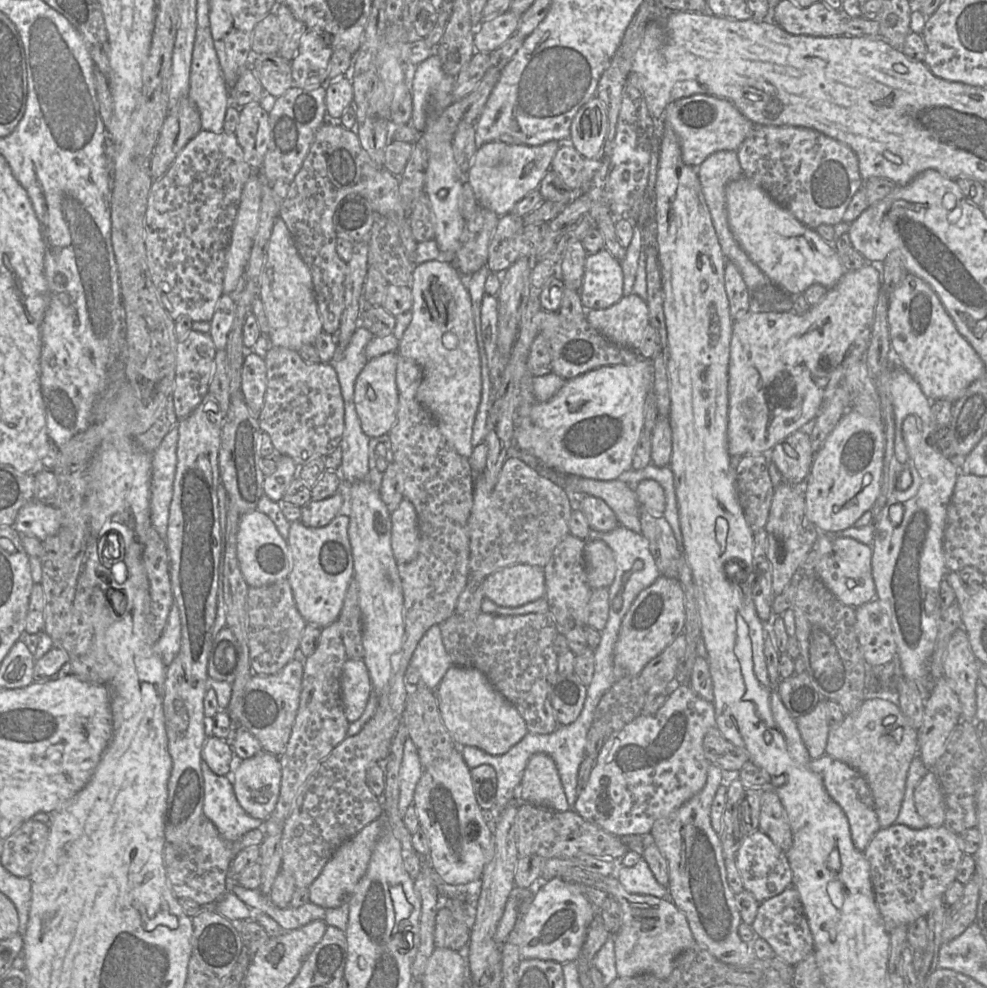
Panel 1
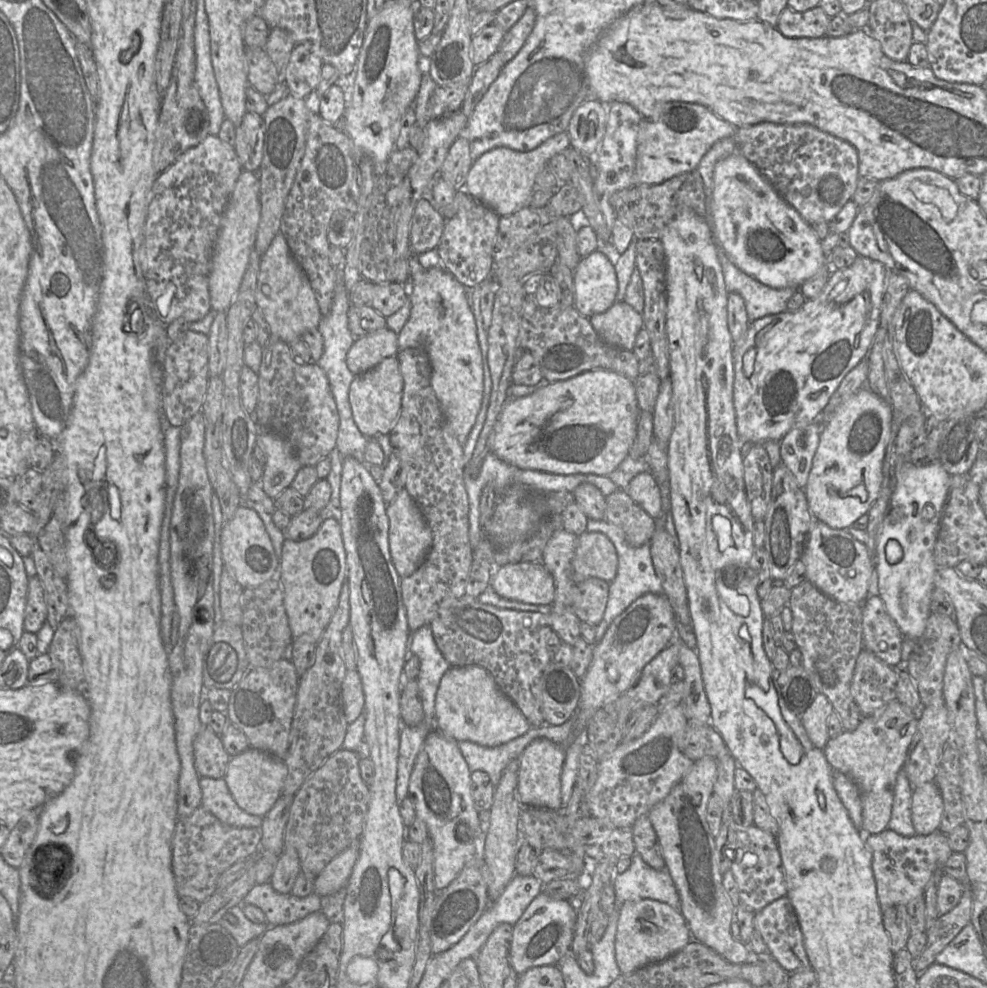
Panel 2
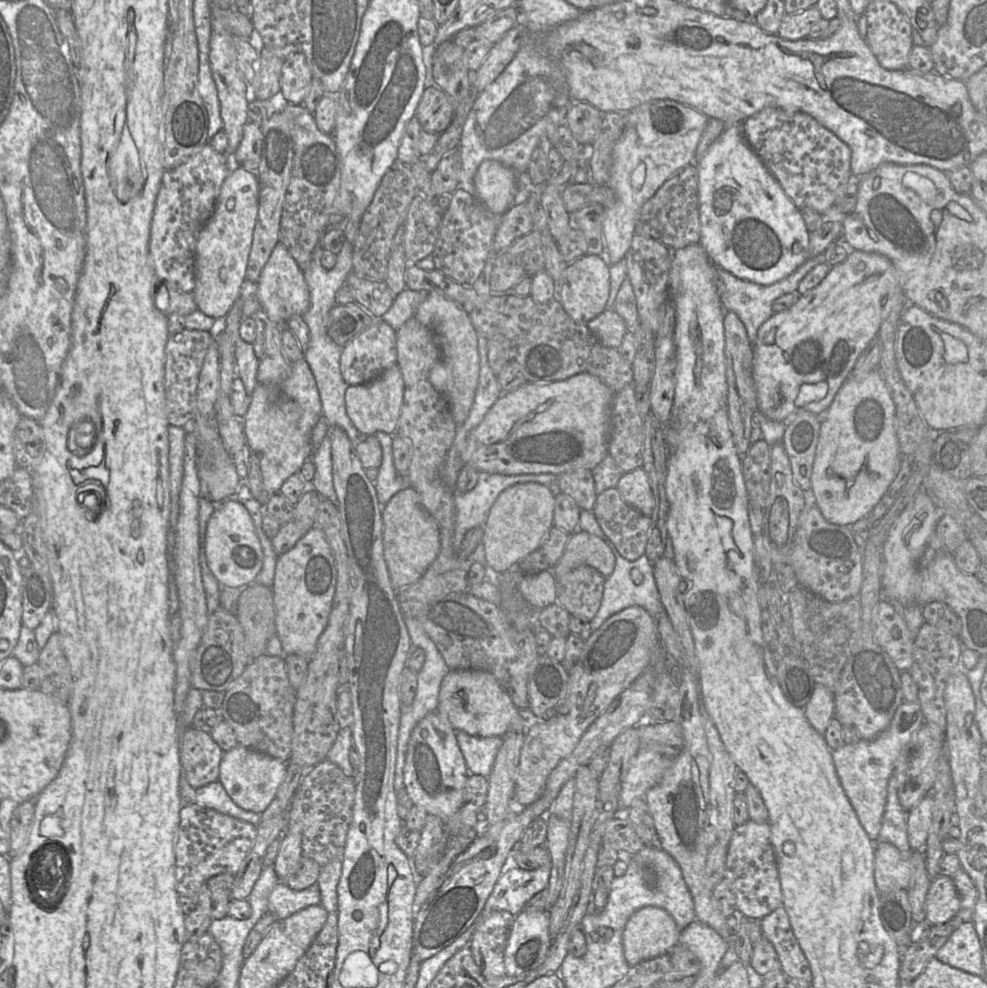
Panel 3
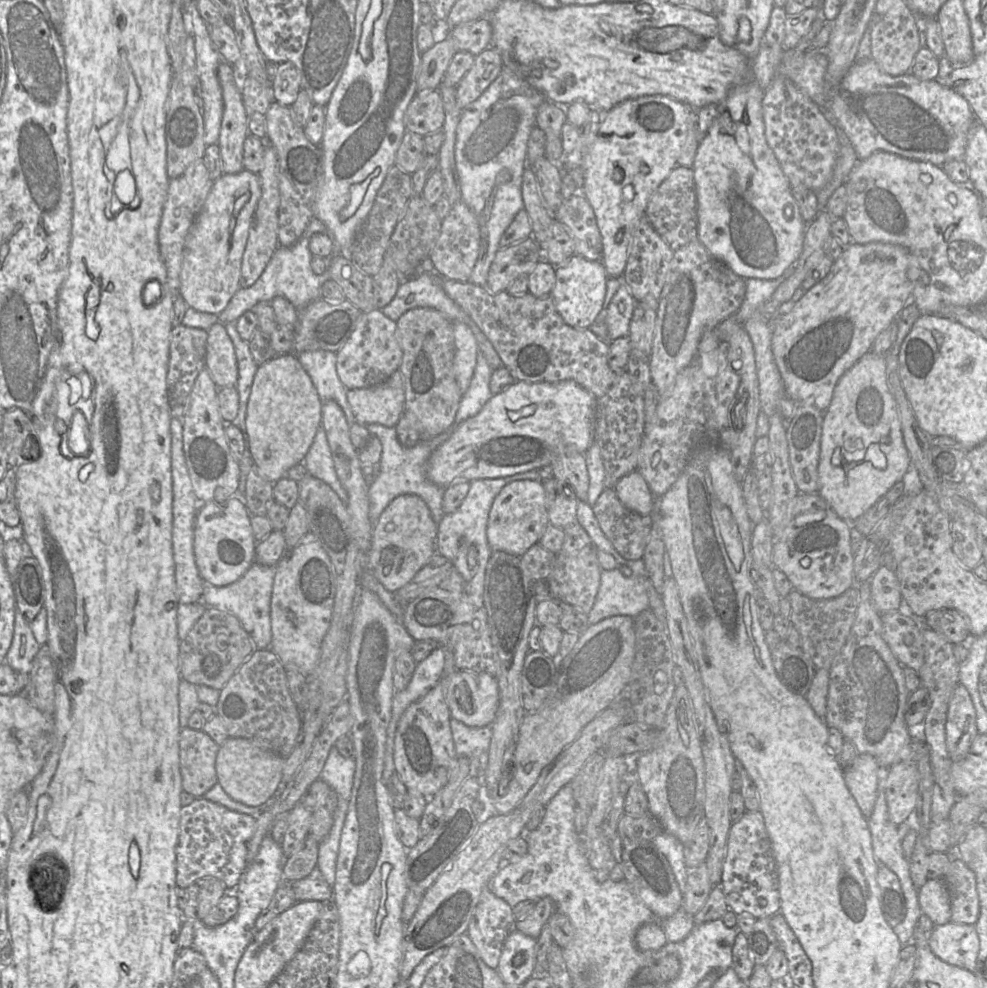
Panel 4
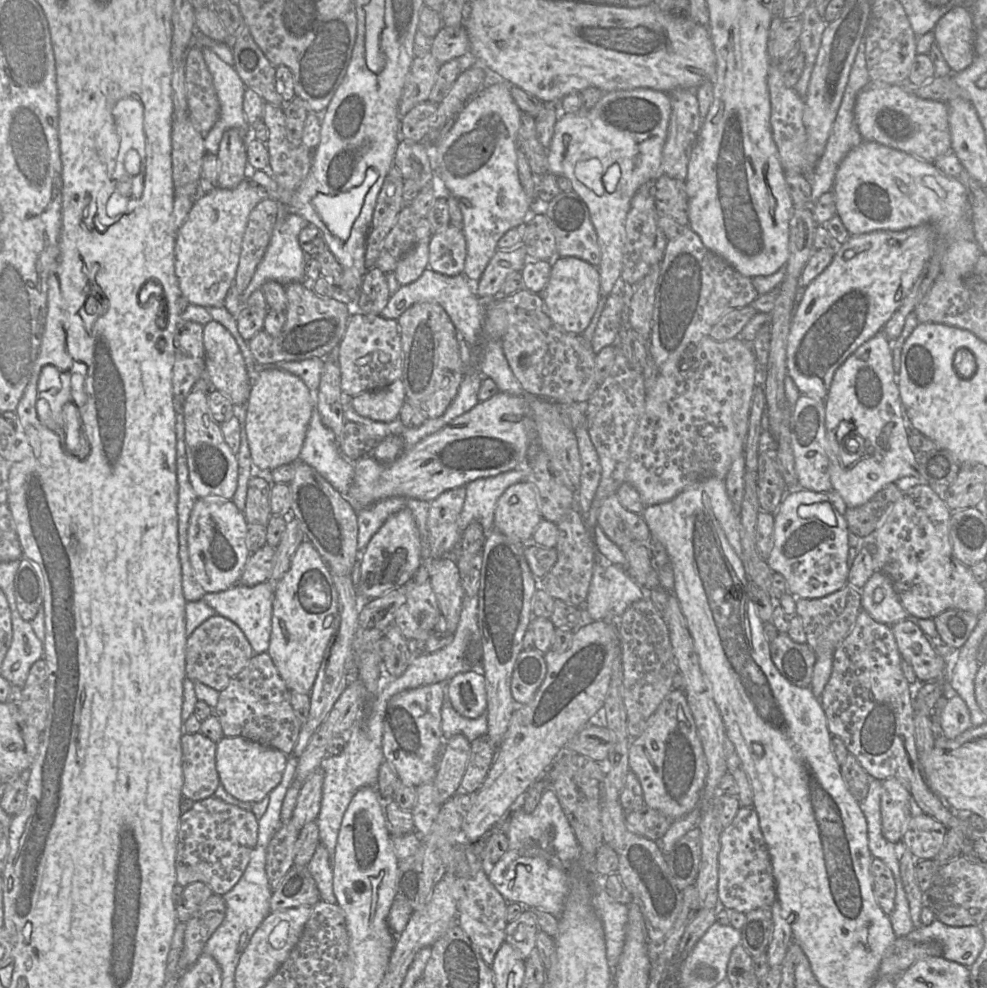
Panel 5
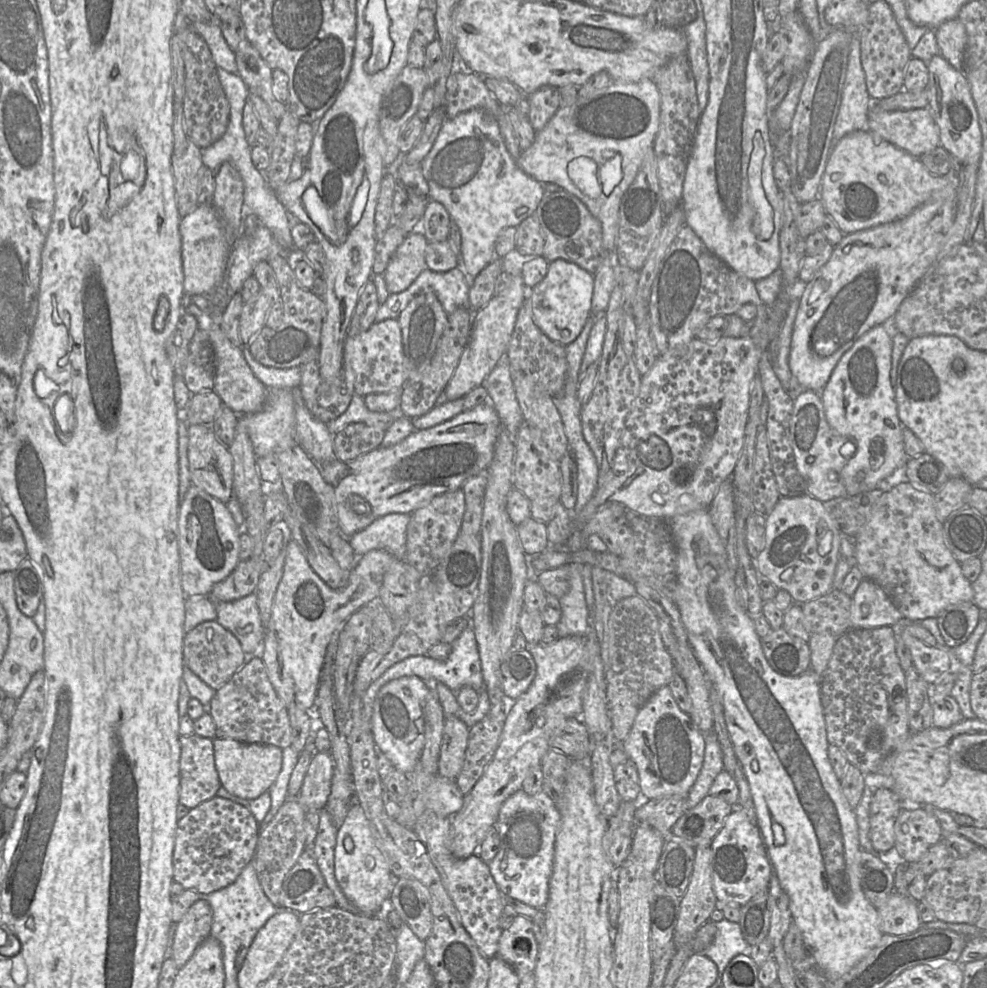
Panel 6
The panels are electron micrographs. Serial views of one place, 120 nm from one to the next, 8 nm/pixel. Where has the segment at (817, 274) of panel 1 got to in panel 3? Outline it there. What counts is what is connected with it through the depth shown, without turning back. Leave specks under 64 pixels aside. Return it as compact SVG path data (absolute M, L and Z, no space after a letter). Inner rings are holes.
M742 123L727 125L697 164L700 245L711 261L734 276L772 285L792 274L810 257L810 232L800 210L746 142Z

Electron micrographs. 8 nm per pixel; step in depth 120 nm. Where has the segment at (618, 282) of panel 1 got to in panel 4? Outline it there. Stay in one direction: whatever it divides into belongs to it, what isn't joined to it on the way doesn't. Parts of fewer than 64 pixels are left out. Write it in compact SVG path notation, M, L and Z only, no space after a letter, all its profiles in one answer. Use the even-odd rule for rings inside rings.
M579 255L571 256L555 268L556 281L550 297L563 321L578 329L591 327L597 318L607 289L608 275L602 261L591 261Z

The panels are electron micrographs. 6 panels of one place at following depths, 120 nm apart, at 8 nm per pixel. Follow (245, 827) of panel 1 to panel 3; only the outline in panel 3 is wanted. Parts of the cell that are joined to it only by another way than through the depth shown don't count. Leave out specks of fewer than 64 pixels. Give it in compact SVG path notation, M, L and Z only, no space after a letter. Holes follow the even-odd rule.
M219 780L197 788L194 804L214 809L222 814L230 815L255 826L261 821L261 814L247 811L237 806Z

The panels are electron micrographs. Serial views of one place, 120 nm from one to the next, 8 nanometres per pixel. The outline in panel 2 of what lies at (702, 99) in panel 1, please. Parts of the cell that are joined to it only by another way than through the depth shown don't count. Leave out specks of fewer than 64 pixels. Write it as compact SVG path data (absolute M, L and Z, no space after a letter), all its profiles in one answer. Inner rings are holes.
M678 101L664 104L657 119L644 119L640 125L634 185L660 184L697 169L702 157L717 141L732 138L736 131L736 126L701 104Z

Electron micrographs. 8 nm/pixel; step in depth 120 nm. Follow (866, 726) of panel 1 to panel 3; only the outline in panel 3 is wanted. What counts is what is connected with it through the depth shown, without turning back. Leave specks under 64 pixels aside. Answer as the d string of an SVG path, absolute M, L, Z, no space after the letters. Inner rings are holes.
M904 701L896 709L890 725L874 739L860 739L856 743L844 744L836 750L831 750L835 769L845 794L855 810L859 822L873 842L879 838L888 782L893 774L896 761L902 749L924 722L920 703Z

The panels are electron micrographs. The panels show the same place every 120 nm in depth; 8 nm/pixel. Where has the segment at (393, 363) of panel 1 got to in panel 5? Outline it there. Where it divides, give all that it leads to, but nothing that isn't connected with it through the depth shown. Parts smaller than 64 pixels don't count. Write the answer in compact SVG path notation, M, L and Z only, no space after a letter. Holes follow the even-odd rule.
M401 379L383 389L364 392L350 399L351 405L360 416L379 422L391 422L398 418L405 401Z

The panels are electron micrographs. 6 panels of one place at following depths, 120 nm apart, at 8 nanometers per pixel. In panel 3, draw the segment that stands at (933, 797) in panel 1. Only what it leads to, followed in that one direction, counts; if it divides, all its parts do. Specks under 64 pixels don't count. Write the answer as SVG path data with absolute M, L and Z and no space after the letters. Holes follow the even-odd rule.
M931 793L908 812L907 835L911 850L922 850L925 847L932 824L934 800Z

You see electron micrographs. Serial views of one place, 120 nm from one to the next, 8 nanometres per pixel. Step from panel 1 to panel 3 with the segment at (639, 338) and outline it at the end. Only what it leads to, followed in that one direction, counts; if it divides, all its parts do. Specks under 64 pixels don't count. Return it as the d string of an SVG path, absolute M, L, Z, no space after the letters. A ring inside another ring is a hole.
M605 309L586 324L600 343L610 348L618 349L628 332L625 321L614 309Z

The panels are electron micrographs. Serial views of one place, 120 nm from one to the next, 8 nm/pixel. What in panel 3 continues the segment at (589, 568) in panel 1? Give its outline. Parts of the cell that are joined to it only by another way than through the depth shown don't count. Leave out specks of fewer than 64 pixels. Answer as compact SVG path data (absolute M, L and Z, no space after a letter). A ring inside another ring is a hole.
M577 530L572 533L560 561L552 568L561 577L580 565L588 565L608 578L614 571L616 557L607 543L598 536Z

